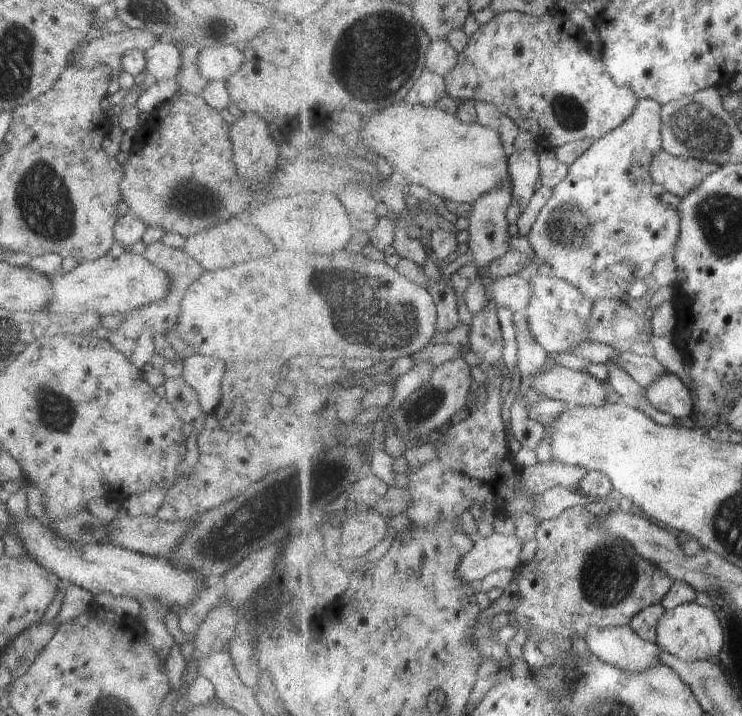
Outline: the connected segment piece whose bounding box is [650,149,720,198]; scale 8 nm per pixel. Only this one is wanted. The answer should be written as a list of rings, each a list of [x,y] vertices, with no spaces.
[[[663,149],[654,158],[650,172],[654,176],[655,183],[662,184],[668,191],[680,198],[686,198],[718,168],[720,165],[712,160],[680,158]]]

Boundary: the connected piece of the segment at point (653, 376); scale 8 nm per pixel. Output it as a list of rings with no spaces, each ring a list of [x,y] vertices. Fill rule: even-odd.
[[[616,350],[609,360],[614,360],[618,366],[622,366],[646,390],[652,384],[656,384],[656,380],[662,378],[666,372],[669,372],[668,368],[656,356],[640,356],[629,351]]]

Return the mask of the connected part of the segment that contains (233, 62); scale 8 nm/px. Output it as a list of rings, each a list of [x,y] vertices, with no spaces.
[[[212,46],[198,54],[198,72],[208,81],[226,81],[244,64],[244,58],[236,46]]]

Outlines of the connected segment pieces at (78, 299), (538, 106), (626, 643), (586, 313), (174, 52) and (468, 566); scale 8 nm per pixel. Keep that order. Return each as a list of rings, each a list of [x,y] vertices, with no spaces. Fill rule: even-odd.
[[[125,252],[118,258],[108,254],[93,261],[81,261],[70,272],[61,271],[47,278],[54,296],[46,311],[54,314],[96,312],[100,317],[123,315],[162,300],[170,290],[170,278],[144,256],[133,252]]]
[[[557,7],[540,16],[506,11],[495,15],[471,36],[470,44],[466,52],[460,54],[456,68],[445,75],[447,94],[457,101],[480,100],[494,104],[511,116],[522,130],[533,127],[538,136],[548,136],[556,149],[588,138],[599,140],[624,126],[634,116],[641,98],[630,86],[618,86],[608,66],[594,58],[590,50],[592,48],[584,38],[582,28],[572,21],[567,12]]]
[[[632,625],[608,628],[594,626],[586,634],[585,640],[590,651],[602,661],[634,674],[646,672],[661,662],[661,645],[642,638]]]
[[[537,274],[531,282],[534,284],[534,298],[527,311],[528,319],[534,336],[549,354],[574,354],[580,345],[591,342],[590,320],[596,301],[590,300],[582,288],[560,277]]]
[[[158,40],[152,48],[143,52],[146,61],[146,73],[158,81],[176,78],[181,68],[181,50],[172,43]]]
[[[494,532],[489,537],[478,537],[474,550],[460,564],[459,575],[473,583],[484,580],[496,570],[517,572],[522,565],[524,544],[516,533]]]

